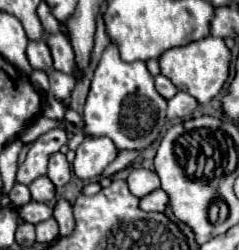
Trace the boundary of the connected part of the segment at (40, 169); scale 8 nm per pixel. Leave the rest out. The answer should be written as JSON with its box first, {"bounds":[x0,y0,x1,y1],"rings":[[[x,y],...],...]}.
{"bounds":[17,129,67,185],"rings":[[[53,129],[41,135],[27,151],[25,161],[19,165],[17,181],[29,185],[33,179],[47,175],[47,159],[51,153],[59,151],[67,143],[67,133],[63,129]]]}

